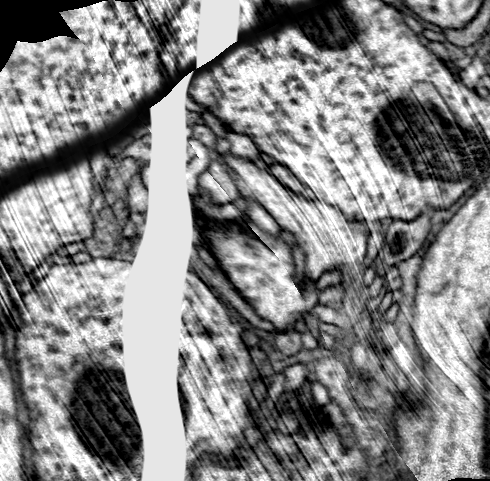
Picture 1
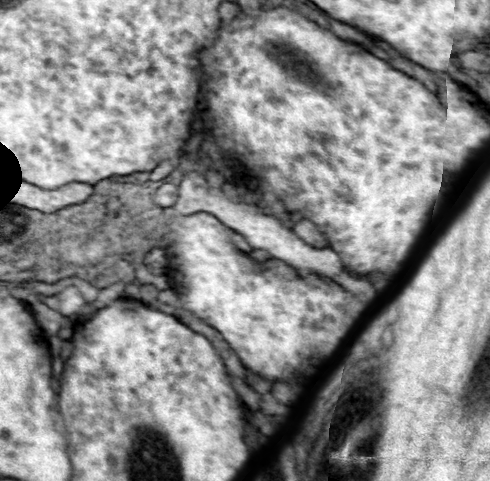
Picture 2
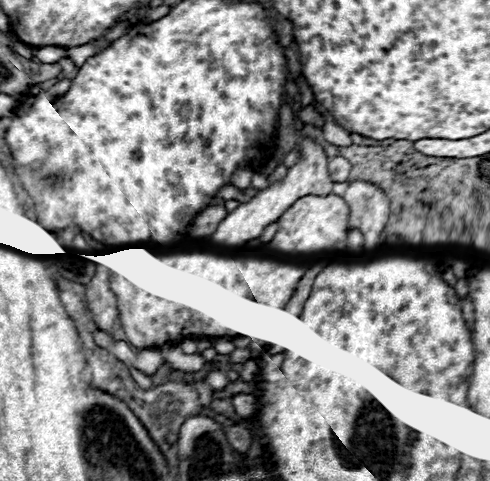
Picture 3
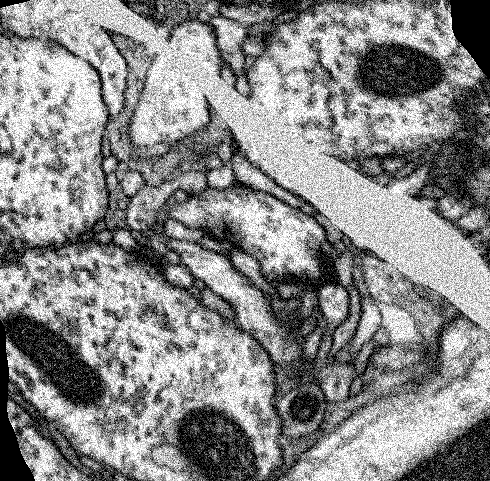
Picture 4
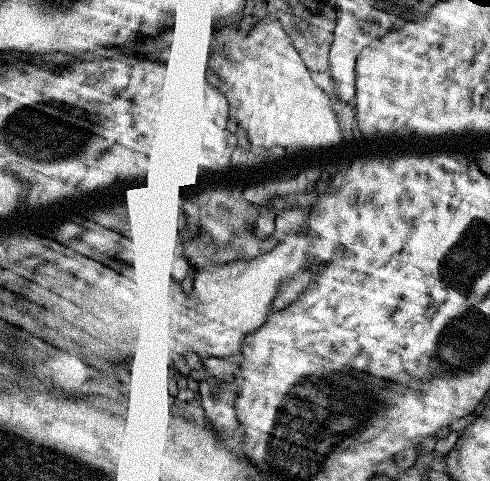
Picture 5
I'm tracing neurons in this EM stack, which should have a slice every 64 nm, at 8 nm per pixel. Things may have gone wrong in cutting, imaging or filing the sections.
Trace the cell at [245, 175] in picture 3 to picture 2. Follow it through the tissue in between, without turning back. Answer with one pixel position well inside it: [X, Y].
[271, 200]

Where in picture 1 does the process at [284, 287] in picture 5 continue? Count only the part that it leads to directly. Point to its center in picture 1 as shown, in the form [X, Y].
[287, 178]

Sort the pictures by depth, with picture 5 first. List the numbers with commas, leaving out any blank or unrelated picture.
5, 1, 4, 2, 3

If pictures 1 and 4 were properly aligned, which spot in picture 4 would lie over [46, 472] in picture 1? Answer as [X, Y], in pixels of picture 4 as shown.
[424, 9]

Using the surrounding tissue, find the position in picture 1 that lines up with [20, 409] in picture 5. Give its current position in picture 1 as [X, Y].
[460, 411]

